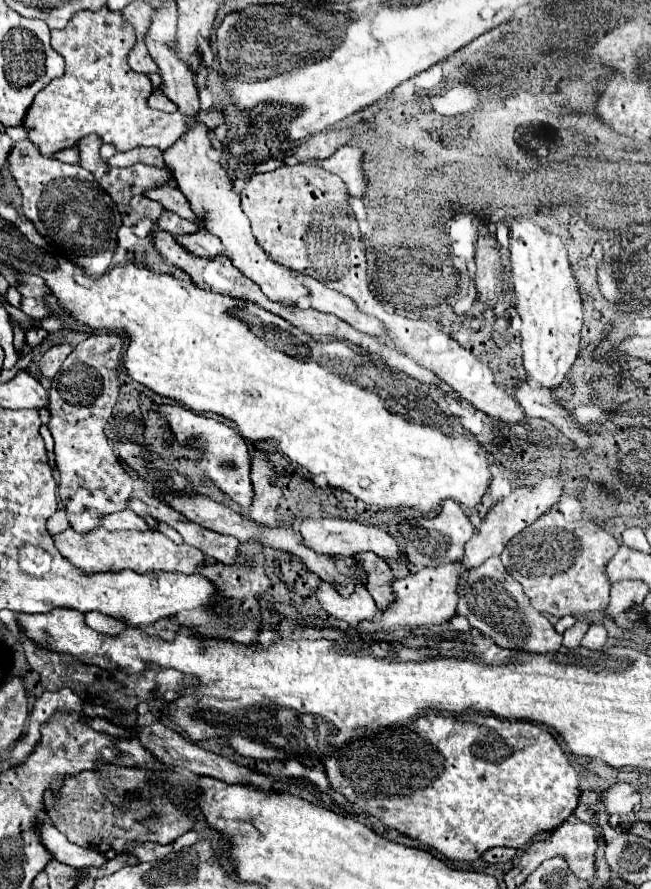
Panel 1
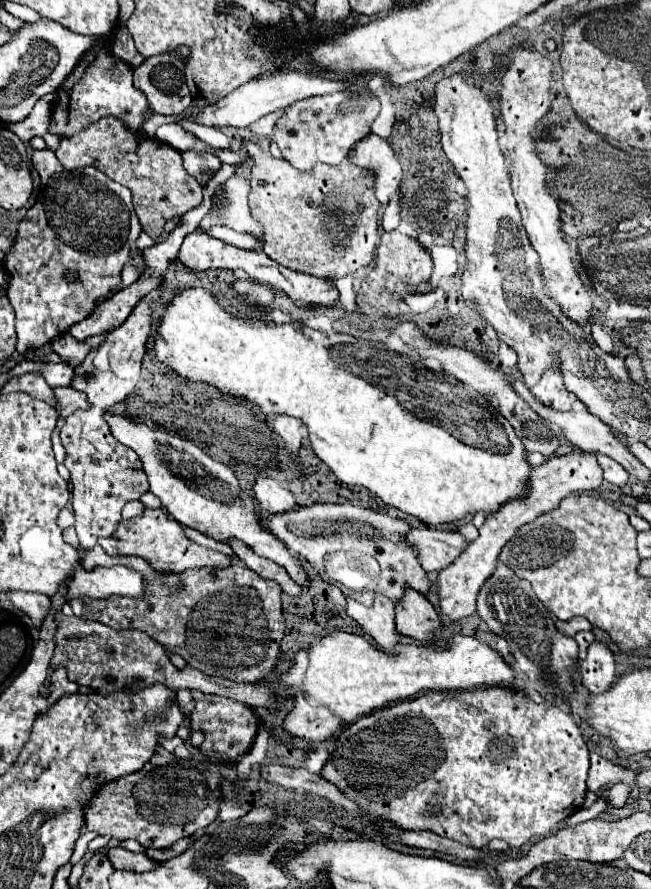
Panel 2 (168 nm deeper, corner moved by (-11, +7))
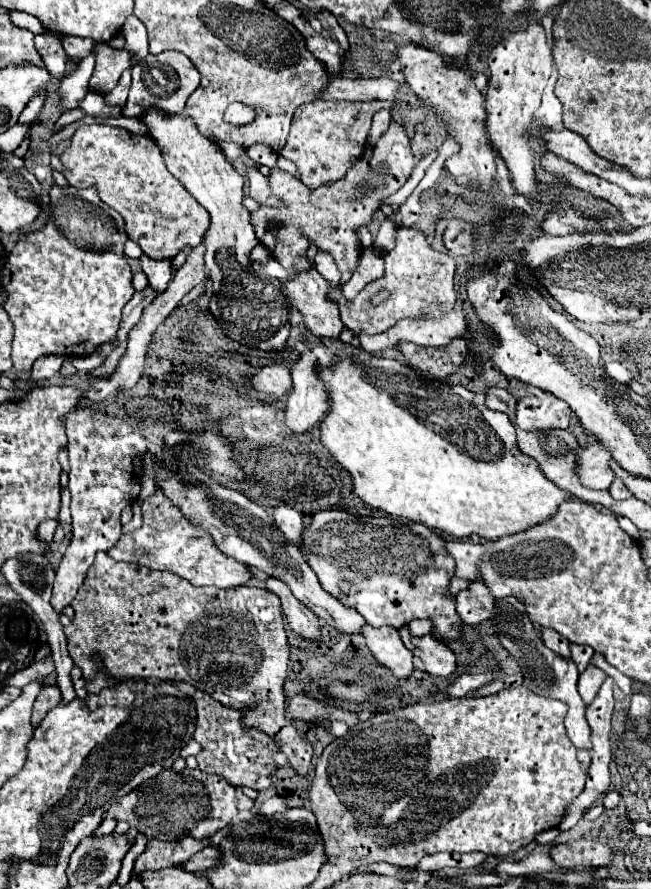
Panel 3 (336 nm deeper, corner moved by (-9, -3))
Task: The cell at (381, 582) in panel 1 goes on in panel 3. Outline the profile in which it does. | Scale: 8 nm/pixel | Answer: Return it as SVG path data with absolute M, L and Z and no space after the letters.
M408 627L400 629L400 637L404 645L422 659L424 671L432 677L450 677L456 671L456 657L442 641L432 639L432 635L412 637L408 633Z

